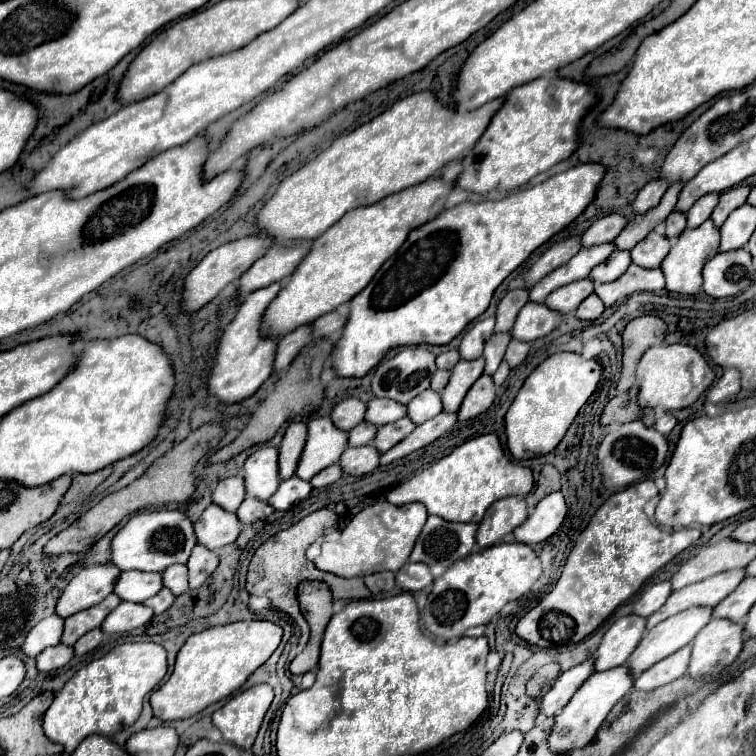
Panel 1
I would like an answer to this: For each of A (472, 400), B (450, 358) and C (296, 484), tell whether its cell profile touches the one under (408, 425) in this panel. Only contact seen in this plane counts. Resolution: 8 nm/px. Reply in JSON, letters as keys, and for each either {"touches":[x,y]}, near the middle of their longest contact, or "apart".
{"A":"apart","B":"apart","C":"apart"}

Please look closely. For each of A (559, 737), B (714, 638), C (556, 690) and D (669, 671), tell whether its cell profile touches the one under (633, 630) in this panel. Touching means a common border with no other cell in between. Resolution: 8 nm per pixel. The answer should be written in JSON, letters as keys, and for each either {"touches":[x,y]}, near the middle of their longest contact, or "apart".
{"A":{"touches":[611,667]},"B":"apart","C":{"touches":[594,663]},"D":"apart"}

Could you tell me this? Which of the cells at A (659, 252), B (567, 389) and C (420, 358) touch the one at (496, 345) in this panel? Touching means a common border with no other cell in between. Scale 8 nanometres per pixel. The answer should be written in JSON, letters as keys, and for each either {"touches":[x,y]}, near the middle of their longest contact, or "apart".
{"A":"apart","B":"apart","C":"apart"}

